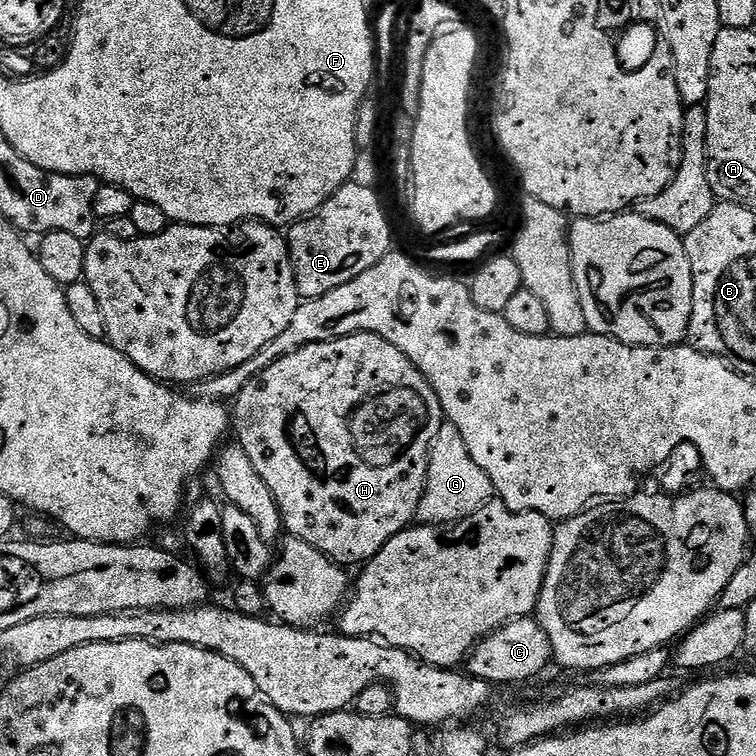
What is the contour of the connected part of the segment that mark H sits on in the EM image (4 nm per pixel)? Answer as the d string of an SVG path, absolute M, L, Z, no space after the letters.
M355 332L349 336L343 336L330 342L318 342L305 348L294 350L294 354L286 354L278 358L262 374L252 376L246 386L234 397L234 403L230 408L230 424L234 429L235 439L242 450L246 450L246 458L254 462L254 470L262 477L262 482L270 486L270 494L274 494L274 502L278 502L280 517L284 523L284 532L288 536L302 538L302 542L310 542L320 552L331 556L337 564L349 566L348 564L363 565L372 559L405 528L416 520L416 511L422 500L426 478L428 477L428 456L432 452L432 444L438 438L438 430L446 423L444 411L424 375L415 368L386 338L382 338L373 332Z

